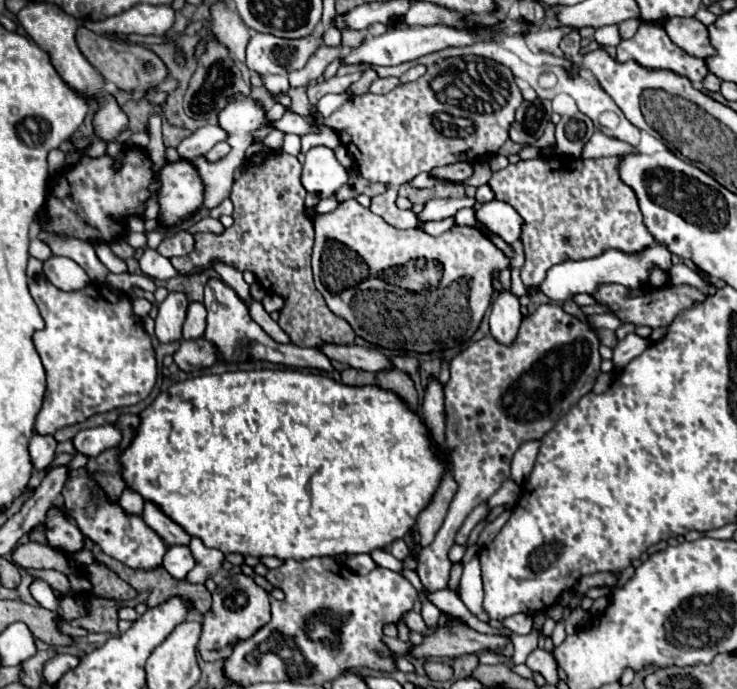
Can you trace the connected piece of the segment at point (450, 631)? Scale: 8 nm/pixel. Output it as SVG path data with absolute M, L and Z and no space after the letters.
M462 623L450 627L438 627L430 637L424 637L420 645L410 653L414 657L460 657L478 651L502 651L510 645L508 635L482 635Z

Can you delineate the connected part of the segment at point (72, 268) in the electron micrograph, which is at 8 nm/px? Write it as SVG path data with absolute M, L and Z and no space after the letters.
M64 257L48 259L44 263L44 275L54 287L62 291L80 291L90 283L84 269L72 259L64 259Z

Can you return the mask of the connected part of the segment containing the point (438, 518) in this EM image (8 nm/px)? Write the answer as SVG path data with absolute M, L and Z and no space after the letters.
M448 473L448 479L444 479L444 483L440 483L440 491L436 491L436 499L432 501L432 507L428 507L428 511L424 511L424 515L420 515L420 519L418 519L416 529L420 531L422 547L428 547L434 541L456 491L458 491L458 483Z

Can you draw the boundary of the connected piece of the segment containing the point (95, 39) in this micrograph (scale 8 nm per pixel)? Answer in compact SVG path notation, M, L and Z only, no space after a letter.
M80 27L76 31L76 43L78 43L82 55L88 59L88 63L96 71L100 71L108 81L114 81L116 87L120 87L124 91L146 91L146 89L152 89L154 85L162 83L168 77L168 69L158 59L158 55L154 55L152 51L148 51L142 45L138 45L138 57L136 57L128 43L98 35L86 27Z

